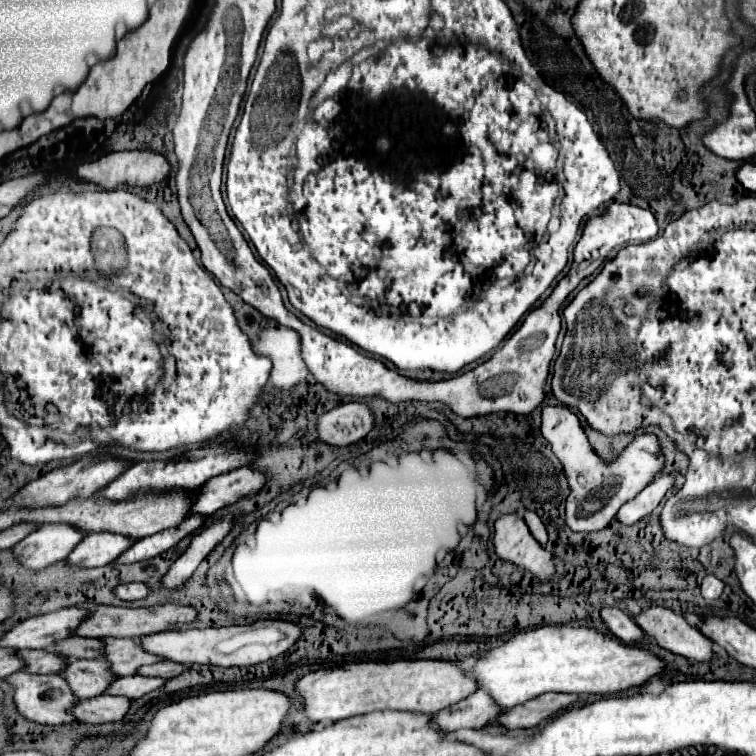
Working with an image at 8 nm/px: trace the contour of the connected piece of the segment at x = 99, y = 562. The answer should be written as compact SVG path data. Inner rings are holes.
M90 534L72 550L72 554L68 556L68 564L80 568L106 566L132 544L132 538L124 538L120 534Z

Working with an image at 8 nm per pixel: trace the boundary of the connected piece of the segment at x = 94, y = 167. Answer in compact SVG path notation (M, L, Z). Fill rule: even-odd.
M132 150L132 152L112 152L106 154L94 162L86 162L82 166L76 166L72 172L78 178L84 180L94 180L96 184L100 184L106 190L112 190L116 186L150 186L154 182L162 182L168 176L170 164L166 162L164 156L154 154L154 152L144 152L144 150Z

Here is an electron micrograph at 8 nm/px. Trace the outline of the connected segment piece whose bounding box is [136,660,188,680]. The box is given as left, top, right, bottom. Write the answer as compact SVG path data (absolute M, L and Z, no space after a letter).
M160 660L156 664L150 664L150 666L140 666L140 670L136 670L138 676L158 676L158 678L174 678L178 676L180 672L184 672L188 666L184 664L176 664L176 662L170 662L170 660Z

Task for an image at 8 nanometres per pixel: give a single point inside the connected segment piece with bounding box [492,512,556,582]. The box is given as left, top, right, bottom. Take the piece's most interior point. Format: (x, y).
(512, 540)

